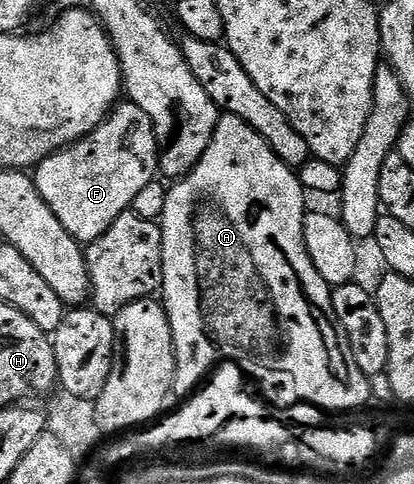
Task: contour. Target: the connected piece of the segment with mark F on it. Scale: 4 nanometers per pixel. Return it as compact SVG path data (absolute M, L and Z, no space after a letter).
M121 103L85 140L36 166L35 180L39 195L61 226L79 243L92 243L106 233L115 219L132 210L135 195L158 173L157 136L147 111L132 103Z

